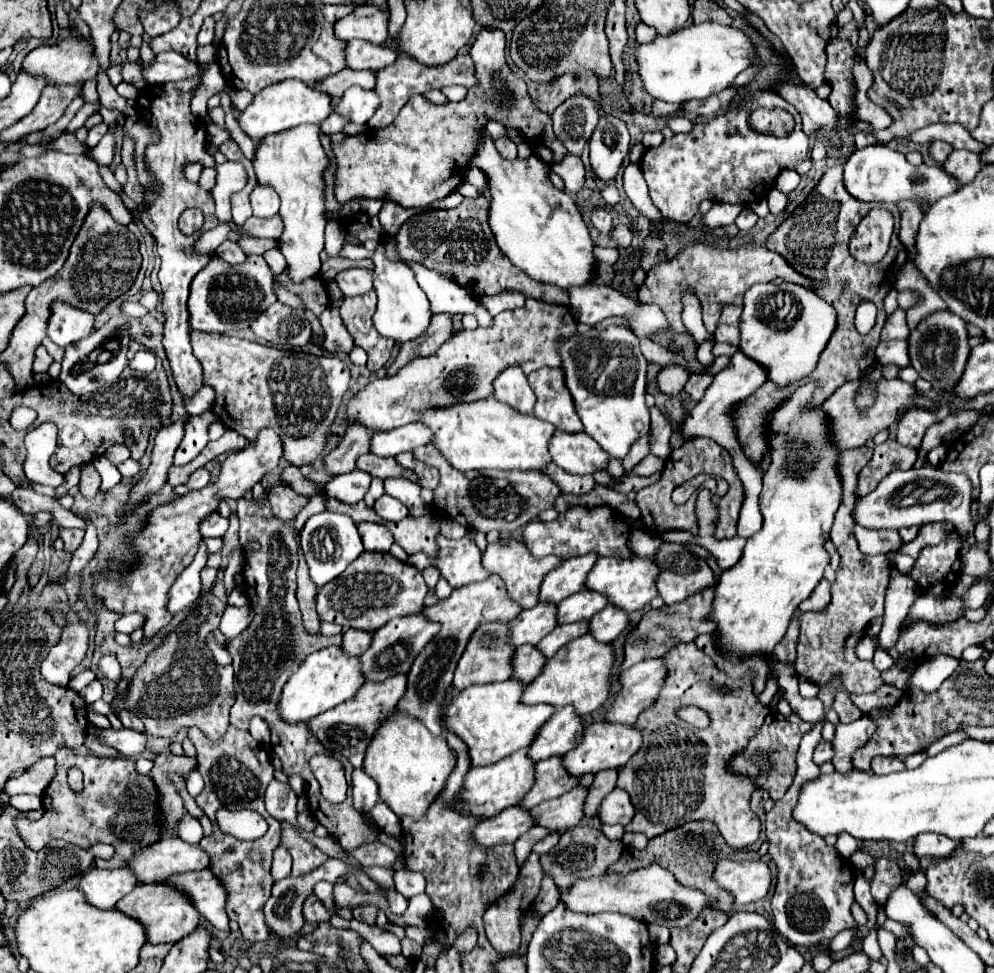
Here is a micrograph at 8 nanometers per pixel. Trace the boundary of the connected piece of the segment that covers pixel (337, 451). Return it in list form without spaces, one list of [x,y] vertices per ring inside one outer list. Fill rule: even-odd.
[[[351,425],[345,431],[341,443],[323,457],[323,467],[327,475],[335,477],[341,473],[349,473],[355,469],[355,461],[359,455],[369,451],[369,437],[373,437],[373,429],[365,429],[363,425]]]

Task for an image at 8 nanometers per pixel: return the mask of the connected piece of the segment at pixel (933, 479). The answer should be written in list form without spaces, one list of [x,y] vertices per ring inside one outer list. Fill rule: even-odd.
[[[939,467],[925,469],[907,469],[889,473],[875,491],[865,497],[859,497],[851,517],[857,525],[865,529],[901,529],[911,525],[925,525],[935,521],[953,523],[957,533],[975,547],[977,539],[973,535],[973,517],[971,517],[971,485],[963,473],[945,473]]]

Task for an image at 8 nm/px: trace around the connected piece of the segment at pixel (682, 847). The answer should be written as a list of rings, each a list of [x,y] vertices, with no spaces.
[[[709,821],[685,823],[685,825],[681,825],[681,827],[677,827],[677,829],[669,831],[669,833],[653,837],[643,851],[627,847],[627,851],[621,855],[621,859],[615,865],[611,865],[607,869],[607,873],[629,875],[629,873],[633,873],[637,869],[647,867],[649,863],[659,863],[663,869],[671,871],[677,877],[679,883],[703,891],[711,899],[713,909],[721,909],[723,913],[729,913],[731,905],[733,905],[733,899],[727,893],[723,893],[723,889],[717,889],[717,885],[713,885],[713,867],[711,867],[711,857],[709,857],[711,847],[719,847],[721,843],[723,843],[723,839],[719,835],[719,829],[713,823],[709,823]]]

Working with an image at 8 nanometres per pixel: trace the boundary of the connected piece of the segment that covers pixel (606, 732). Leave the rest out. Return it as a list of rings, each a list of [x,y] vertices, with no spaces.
[[[595,721],[589,727],[585,727],[581,743],[565,753],[561,757],[563,769],[571,777],[583,777],[587,773],[599,773],[605,769],[617,769],[623,767],[641,747],[641,733],[637,733],[637,727],[629,725],[609,725],[607,721]]]

